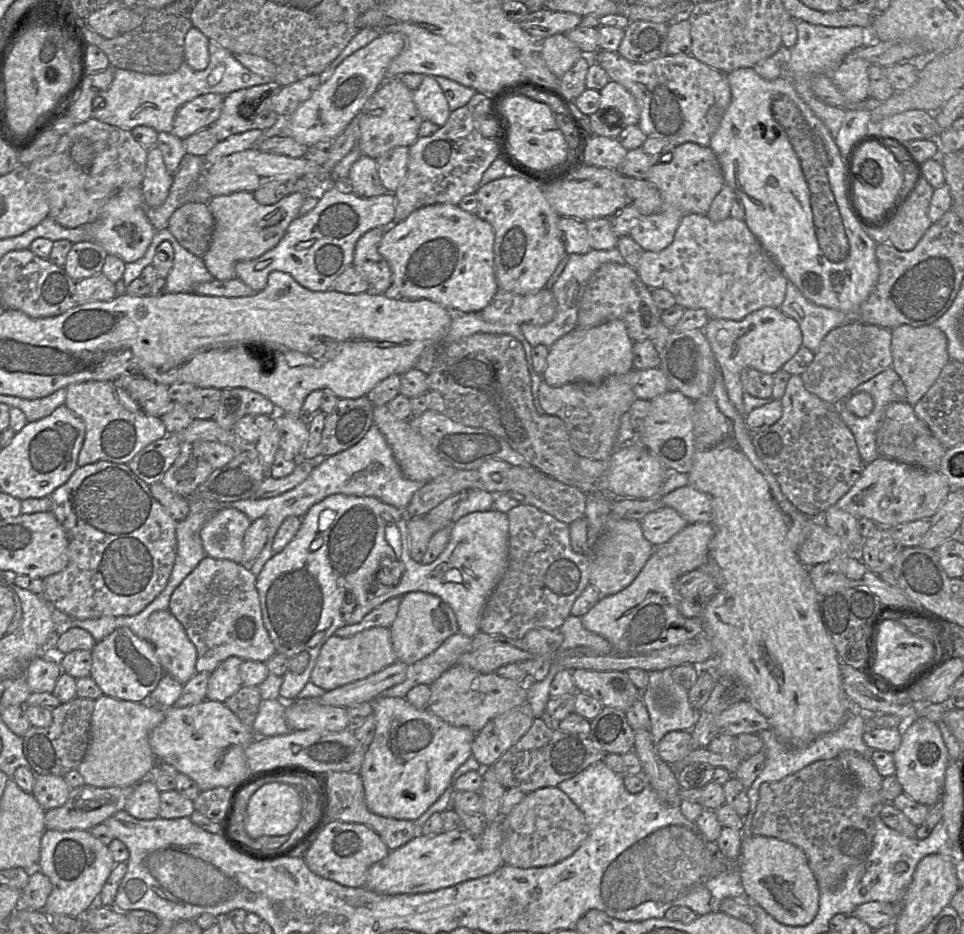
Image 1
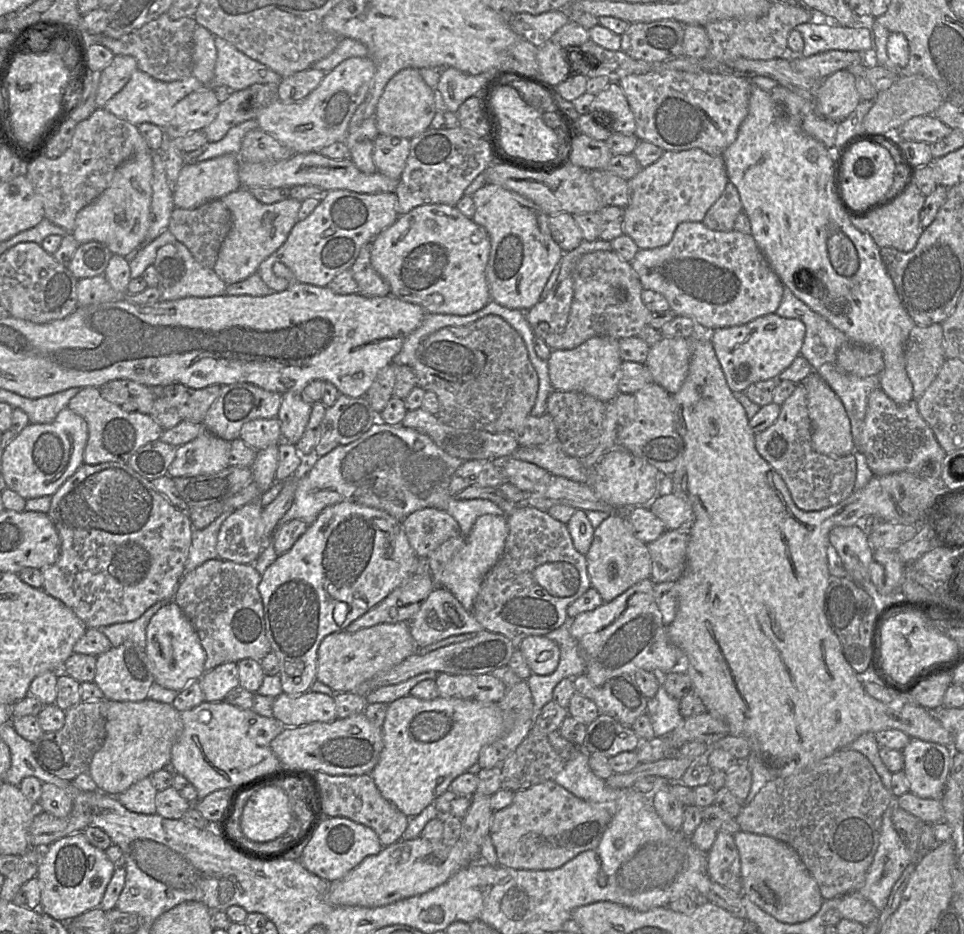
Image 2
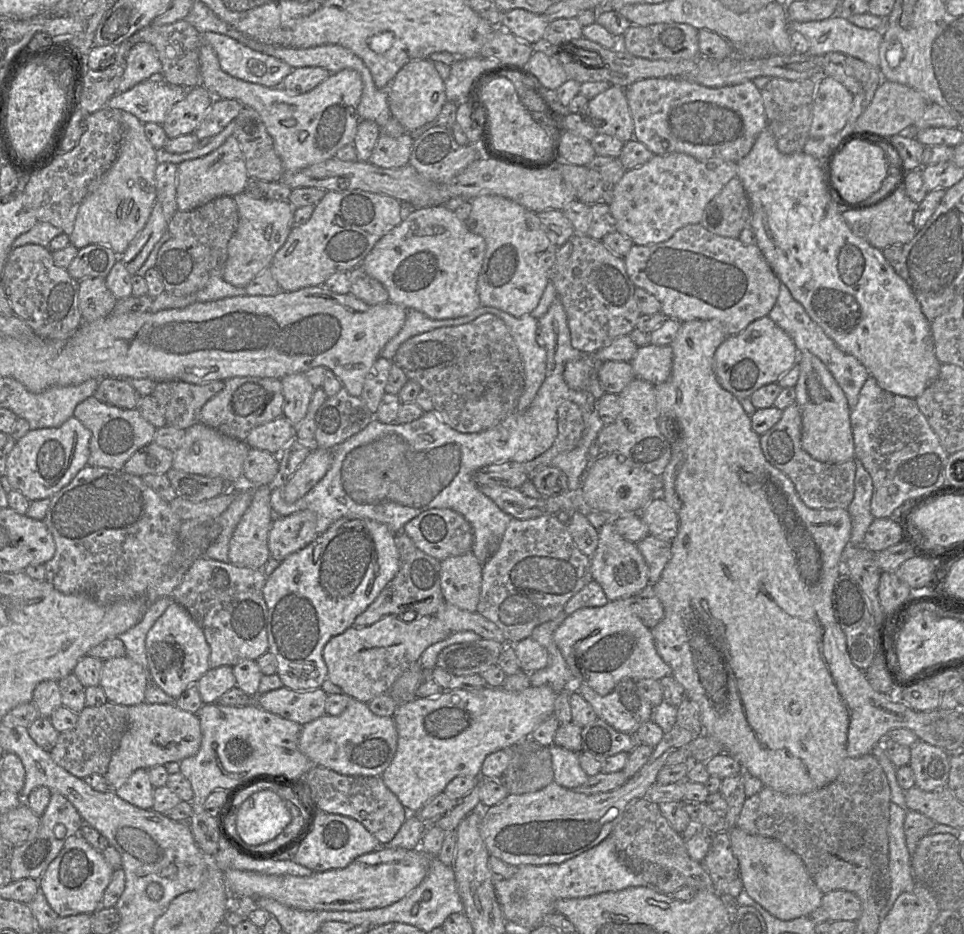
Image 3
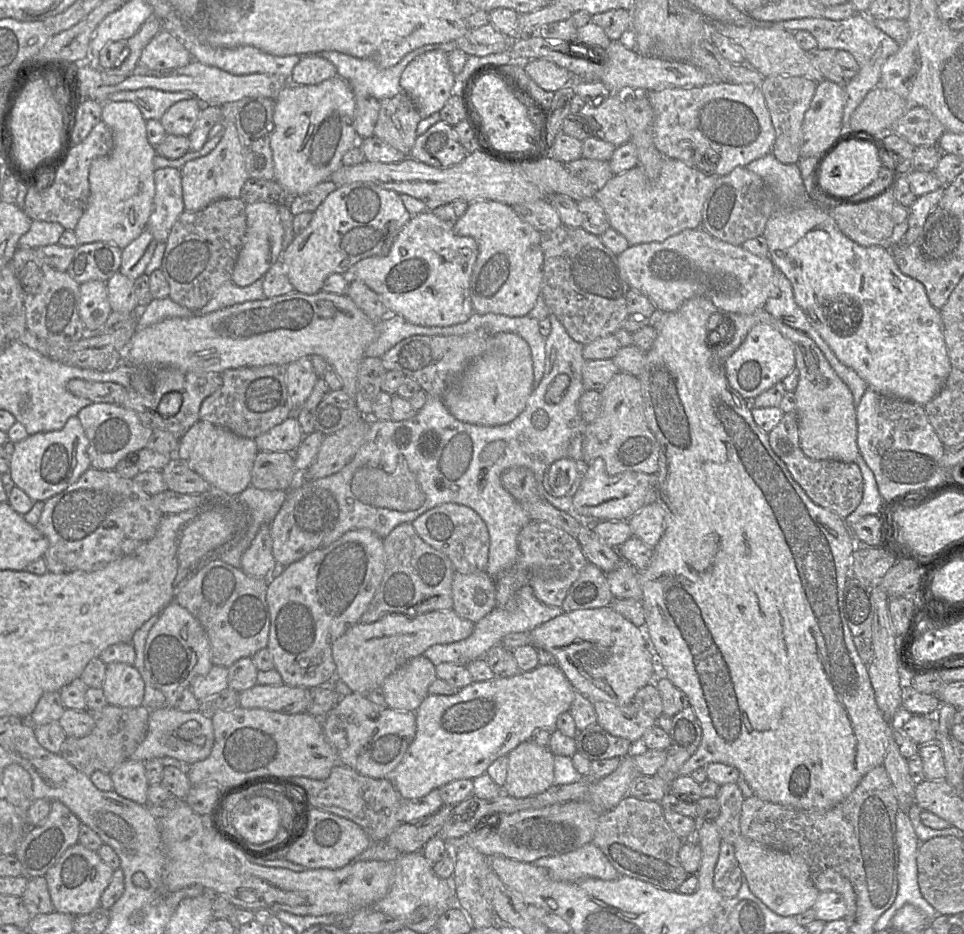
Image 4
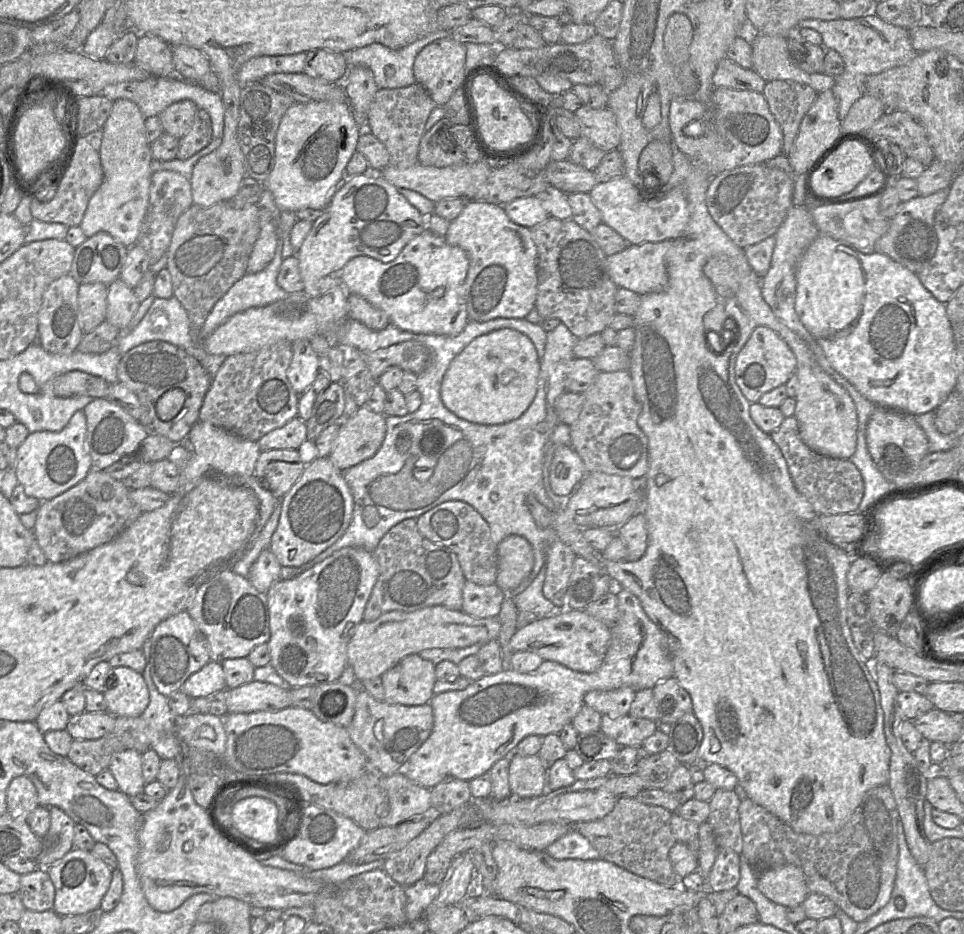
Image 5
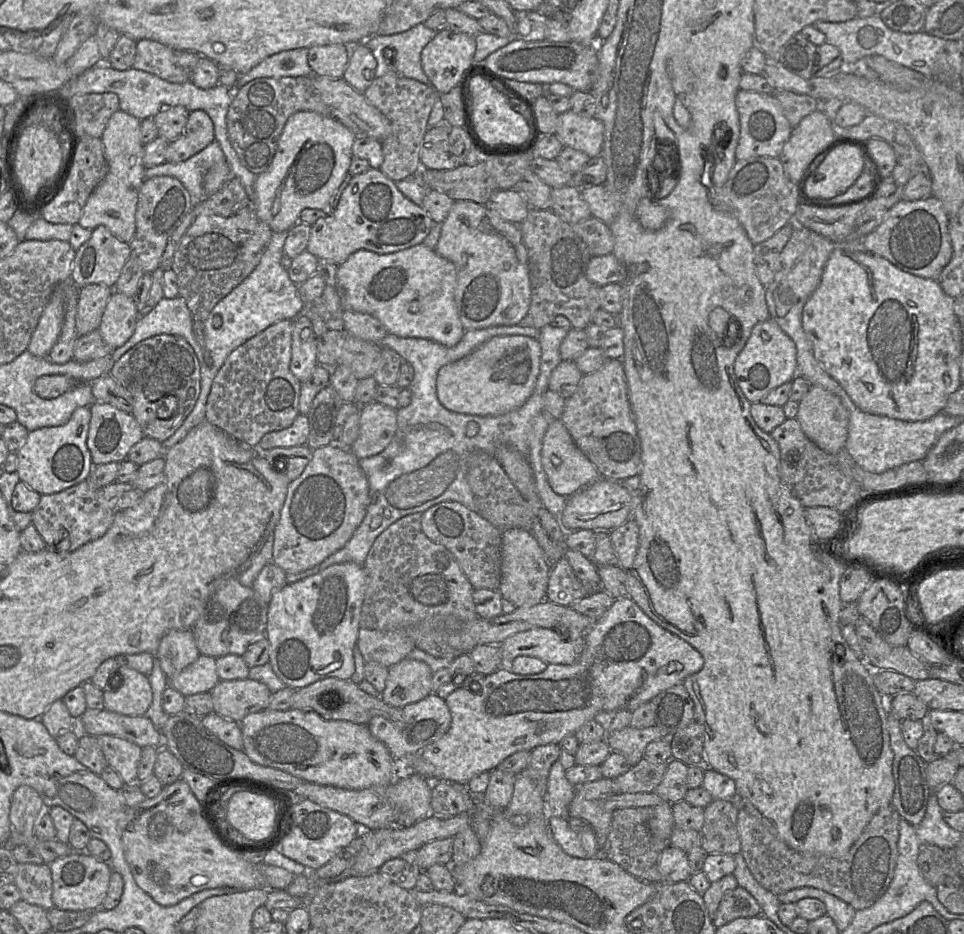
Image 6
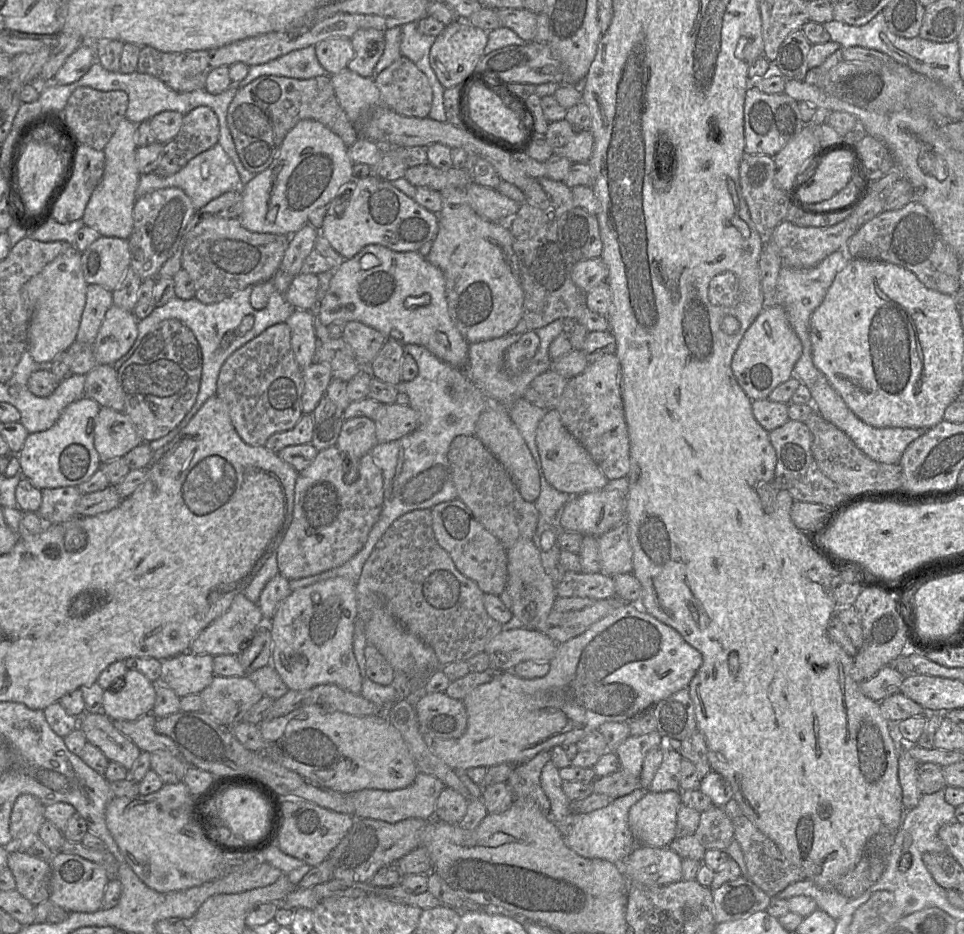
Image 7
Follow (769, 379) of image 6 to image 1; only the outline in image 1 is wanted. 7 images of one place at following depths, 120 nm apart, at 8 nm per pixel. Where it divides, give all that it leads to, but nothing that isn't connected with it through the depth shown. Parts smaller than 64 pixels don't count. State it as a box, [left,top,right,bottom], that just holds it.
[702,307,802,414]

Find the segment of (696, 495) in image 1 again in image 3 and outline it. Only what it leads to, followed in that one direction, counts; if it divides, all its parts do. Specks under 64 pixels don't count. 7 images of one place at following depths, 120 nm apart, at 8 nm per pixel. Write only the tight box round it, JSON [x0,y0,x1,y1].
[639,498,678,541]

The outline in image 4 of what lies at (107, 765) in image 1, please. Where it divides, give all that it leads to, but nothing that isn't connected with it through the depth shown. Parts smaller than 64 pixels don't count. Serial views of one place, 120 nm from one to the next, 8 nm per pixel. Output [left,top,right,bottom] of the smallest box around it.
[130,706,214,764]

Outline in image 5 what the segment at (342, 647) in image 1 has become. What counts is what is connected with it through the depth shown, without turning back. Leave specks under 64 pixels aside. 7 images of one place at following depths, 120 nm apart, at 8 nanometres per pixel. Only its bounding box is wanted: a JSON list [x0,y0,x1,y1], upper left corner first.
[347,606,500,681]

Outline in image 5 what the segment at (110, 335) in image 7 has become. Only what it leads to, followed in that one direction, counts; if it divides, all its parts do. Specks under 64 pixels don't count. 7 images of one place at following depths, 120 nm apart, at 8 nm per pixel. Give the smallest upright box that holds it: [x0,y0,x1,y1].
[106,278,139,329]

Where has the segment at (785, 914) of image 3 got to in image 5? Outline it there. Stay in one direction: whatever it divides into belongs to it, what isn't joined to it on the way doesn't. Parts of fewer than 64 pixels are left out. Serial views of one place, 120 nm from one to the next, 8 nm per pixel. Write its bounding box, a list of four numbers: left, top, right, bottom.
[757,865,811,907]

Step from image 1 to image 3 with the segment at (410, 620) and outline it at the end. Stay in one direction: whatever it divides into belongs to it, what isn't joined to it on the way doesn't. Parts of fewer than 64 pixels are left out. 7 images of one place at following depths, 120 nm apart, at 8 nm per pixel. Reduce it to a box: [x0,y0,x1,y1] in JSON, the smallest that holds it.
[434,602,507,644]

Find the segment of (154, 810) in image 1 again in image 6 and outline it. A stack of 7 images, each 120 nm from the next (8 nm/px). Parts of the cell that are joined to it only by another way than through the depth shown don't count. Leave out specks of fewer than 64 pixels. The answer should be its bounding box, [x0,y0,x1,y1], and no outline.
[96,735,142,784]

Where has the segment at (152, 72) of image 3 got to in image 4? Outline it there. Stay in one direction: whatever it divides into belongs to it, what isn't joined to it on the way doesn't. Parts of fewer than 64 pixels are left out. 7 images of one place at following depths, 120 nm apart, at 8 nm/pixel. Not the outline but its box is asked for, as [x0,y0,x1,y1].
[138,29,192,71]

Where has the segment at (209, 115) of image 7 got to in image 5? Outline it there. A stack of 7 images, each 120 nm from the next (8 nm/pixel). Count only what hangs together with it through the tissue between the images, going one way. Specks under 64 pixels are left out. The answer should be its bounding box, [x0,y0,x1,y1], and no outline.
[177,109,212,159]

